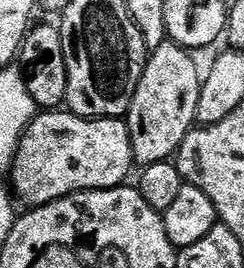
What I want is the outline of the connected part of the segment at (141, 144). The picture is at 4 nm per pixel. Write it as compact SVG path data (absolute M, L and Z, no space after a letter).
M165 41L148 56L142 81L134 89L130 109L126 116L132 158L137 168L143 169L158 161L169 161L179 151L182 141L197 126L198 93L202 82L202 71L183 47Z

